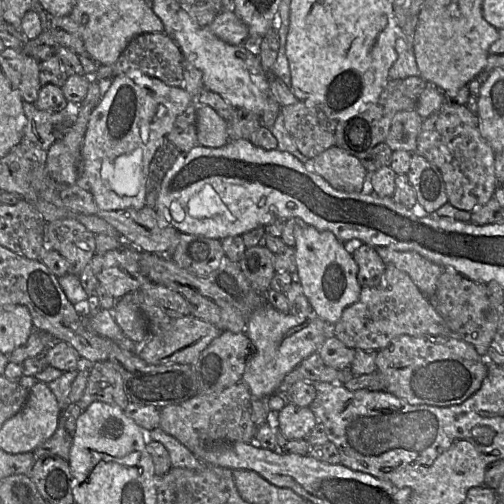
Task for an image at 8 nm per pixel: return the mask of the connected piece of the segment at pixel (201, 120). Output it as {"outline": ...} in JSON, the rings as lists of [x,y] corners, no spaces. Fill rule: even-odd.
{"outline":[[[198,105],[196,118],[198,144],[219,148],[229,142],[227,121],[209,105]]]}

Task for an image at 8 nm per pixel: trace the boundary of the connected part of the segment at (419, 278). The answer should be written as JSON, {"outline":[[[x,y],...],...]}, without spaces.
{"outline":[[[376,247],[375,251],[385,264],[393,264],[405,272],[424,295],[435,295],[438,279],[445,267],[414,251],[398,251],[387,247]]]}

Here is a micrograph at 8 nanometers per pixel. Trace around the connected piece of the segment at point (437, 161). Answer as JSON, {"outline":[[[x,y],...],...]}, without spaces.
{"outline":[[[445,101],[438,111],[425,118],[420,127],[415,152],[440,170],[448,202],[454,207],[473,212],[493,198],[498,183],[495,152],[480,132],[478,116],[466,105],[454,105]]]}

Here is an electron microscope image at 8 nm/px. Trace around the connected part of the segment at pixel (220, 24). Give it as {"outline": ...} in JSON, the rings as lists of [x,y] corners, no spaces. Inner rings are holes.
{"outline":[[[233,9],[217,13],[208,29],[222,41],[234,46],[244,45],[250,38],[247,24]]]}

